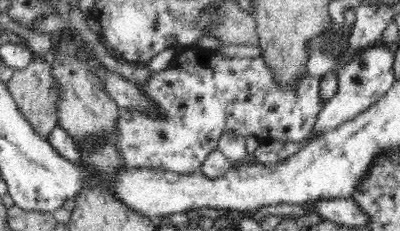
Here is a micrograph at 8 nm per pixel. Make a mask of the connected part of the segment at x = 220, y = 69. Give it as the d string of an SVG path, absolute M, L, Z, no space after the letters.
M198 47L181 48L173 57L169 66L153 74L149 82L139 85L143 95L157 103L165 118L152 118L147 113L121 108L119 117L121 159L135 169L162 169L178 174L200 171L203 162L217 148L225 132L237 133L245 138L252 135L261 141L293 141L300 143L308 139L314 130L318 114L323 109L320 98L321 78L323 75L310 75L311 94L291 94L279 90L271 82L271 70L260 55L257 58L229 58L218 52Z

